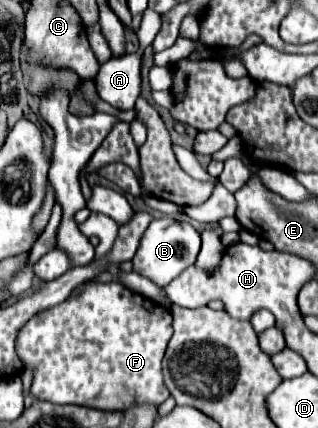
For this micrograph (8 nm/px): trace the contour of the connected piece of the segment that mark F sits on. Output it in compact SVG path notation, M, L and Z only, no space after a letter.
M84 282L78 296L68 296L58 306L38 312L20 328L16 354L22 366L32 370L30 394L38 400L124 412L142 404L160 406L170 396L160 366L170 336L172 314L168 308L128 290L120 282Z

